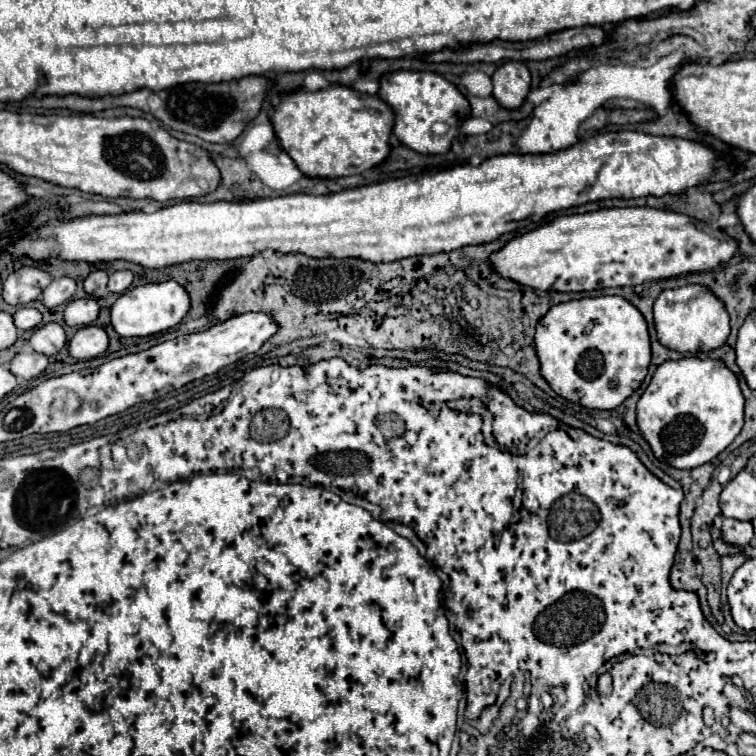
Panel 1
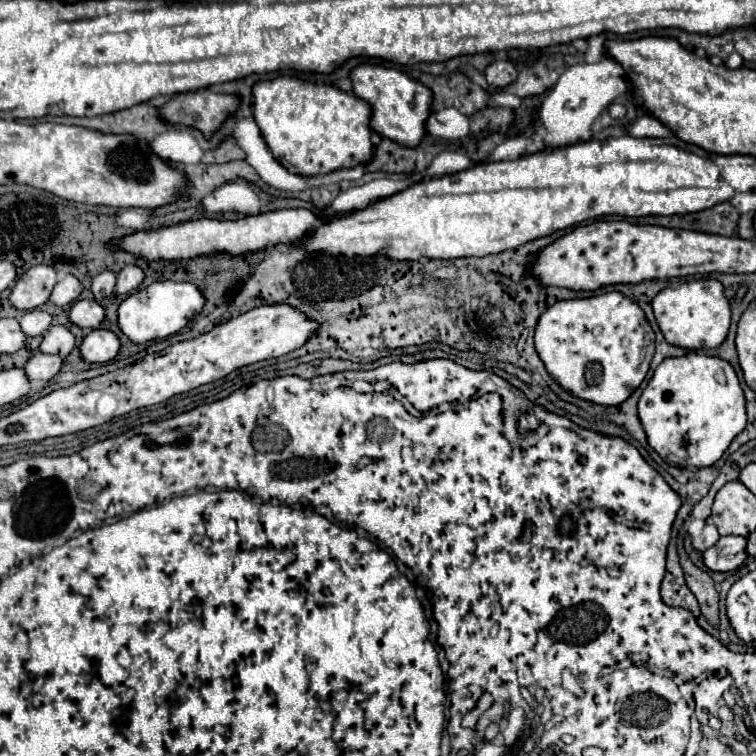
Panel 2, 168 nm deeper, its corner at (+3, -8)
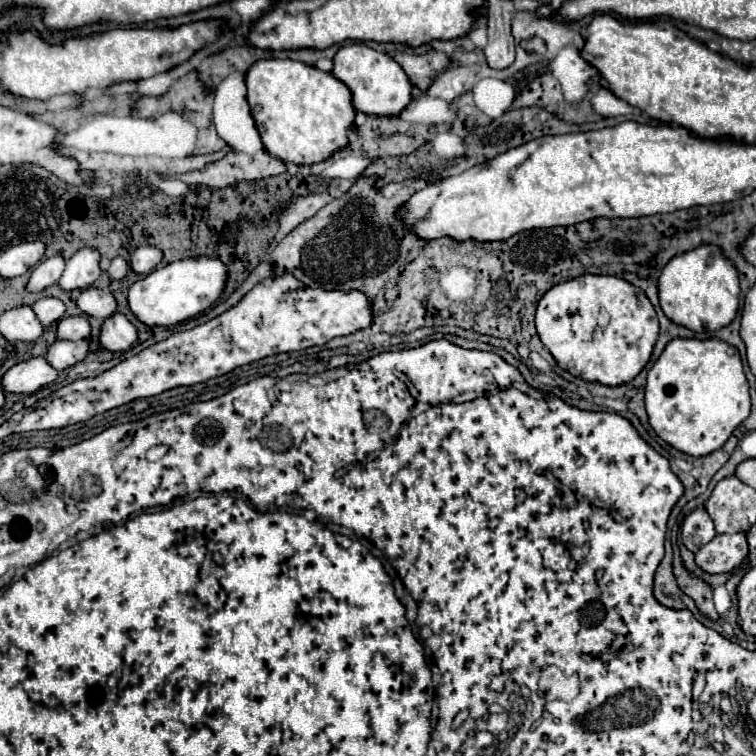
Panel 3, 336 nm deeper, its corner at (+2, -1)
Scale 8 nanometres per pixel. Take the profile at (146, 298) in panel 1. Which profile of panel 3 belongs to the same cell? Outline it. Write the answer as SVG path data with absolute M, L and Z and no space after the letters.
M188 257L154 269L150 275L136 281L128 291L128 303L144 325L170 327L206 311L222 295L226 279L228 267L218 257Z

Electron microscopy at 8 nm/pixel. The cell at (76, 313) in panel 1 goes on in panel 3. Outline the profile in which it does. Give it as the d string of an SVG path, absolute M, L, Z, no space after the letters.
M88 287L82 291L82 295L78 297L78 307L92 317L100 317L106 319L110 315L116 313L116 299L108 289L96 289L96 287Z

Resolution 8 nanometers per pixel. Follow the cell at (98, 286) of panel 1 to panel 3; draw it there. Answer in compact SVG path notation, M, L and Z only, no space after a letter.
M114 257L106 269L110 279L122 279L126 275L126 271L128 271L128 261L124 257Z

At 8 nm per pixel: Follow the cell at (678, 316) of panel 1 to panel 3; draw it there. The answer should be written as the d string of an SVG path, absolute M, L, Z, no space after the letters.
M698 245L692 251L674 255L660 275L660 305L666 317L692 331L716 331L734 321L740 303L738 271L716 245Z

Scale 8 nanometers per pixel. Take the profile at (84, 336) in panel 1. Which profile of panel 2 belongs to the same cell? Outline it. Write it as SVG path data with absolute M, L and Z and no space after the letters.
M91 330L83 342L81 342L81 360L95 362L95 364L107 364L111 362L119 352L119 338L109 330Z

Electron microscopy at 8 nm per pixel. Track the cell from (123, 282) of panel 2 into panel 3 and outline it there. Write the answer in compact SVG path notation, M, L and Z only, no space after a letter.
M142 245L138 247L132 257L130 257L130 267L136 273L150 273L152 269L156 269L156 265L162 261L162 251L158 247L152 245Z

